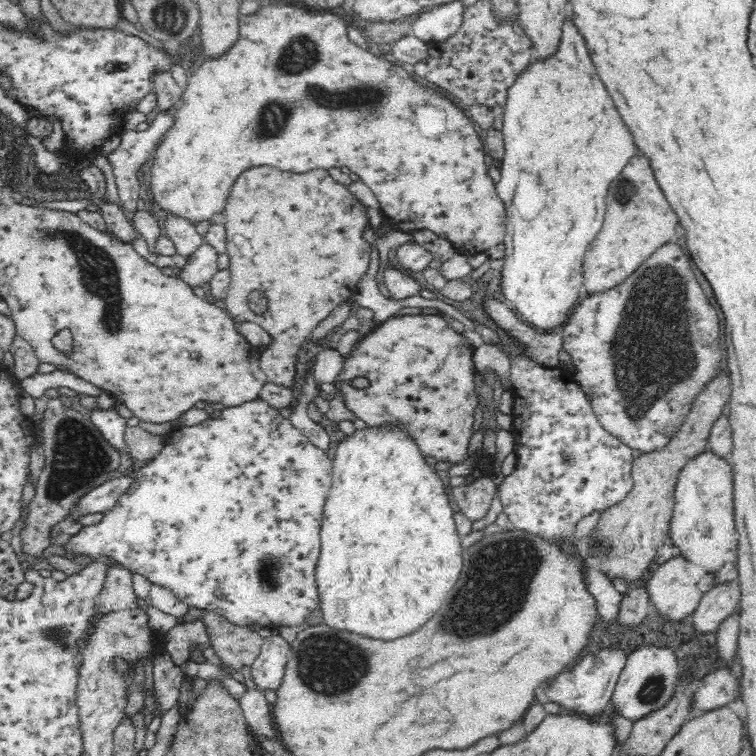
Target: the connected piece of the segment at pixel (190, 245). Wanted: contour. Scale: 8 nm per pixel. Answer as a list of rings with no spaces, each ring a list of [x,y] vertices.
[[[168,212],[164,222],[165,236],[170,237],[176,243],[178,253],[185,257],[204,243],[202,236],[195,228],[196,225],[190,219],[172,212]]]

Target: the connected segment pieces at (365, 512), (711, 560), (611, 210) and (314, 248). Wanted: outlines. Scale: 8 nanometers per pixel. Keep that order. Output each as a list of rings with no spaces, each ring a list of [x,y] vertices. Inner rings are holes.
[[[394,419],[379,425],[367,425],[358,428],[338,442],[334,450],[332,463],[332,490],[330,498],[324,510],[324,528],[322,528],[322,558],[318,564],[318,592],[320,593],[321,609],[323,610],[325,623],[334,628],[342,628],[346,632],[364,634],[372,638],[392,640],[398,636],[406,636],[414,632],[418,626],[422,626],[428,618],[432,618],[440,606],[446,600],[446,594],[456,586],[460,574],[462,574],[462,538],[459,535],[455,523],[455,512],[450,502],[450,486],[447,478],[435,467],[426,462],[426,455],[420,448],[418,441],[412,436],[408,424],[403,420]]]
[[[714,450],[699,452],[684,463],[676,477],[673,492],[674,518],[672,518],[672,538],[682,554],[698,566],[708,570],[722,566],[726,560],[726,548],[716,546],[716,532],[736,532],[734,524],[733,468],[726,457]]]
[[[642,154],[634,156],[608,187],[608,204],[604,226],[585,252],[582,273],[588,293],[595,293],[615,285],[630,276],[648,256],[676,238],[678,220],[664,202],[664,196],[654,182],[648,160]]]
[[[254,168],[244,172],[240,178],[234,182],[229,202],[226,209],[223,210],[227,218],[225,227],[225,237],[227,238],[227,253],[229,254],[229,270],[231,273],[231,282],[228,287],[228,294],[220,301],[222,307],[237,323],[252,323],[261,326],[264,330],[272,335],[272,344],[267,347],[267,350],[259,355],[260,368],[266,373],[268,382],[274,382],[277,385],[286,385],[294,387],[293,380],[293,363],[292,356],[300,350],[300,346],[308,335],[320,324],[325,318],[332,314],[332,310],[336,310],[342,302],[350,300],[353,297],[356,286],[360,279],[364,277],[370,269],[370,260],[372,260],[372,245],[366,238],[366,232],[370,230],[371,220],[368,217],[368,207],[364,206],[350,190],[348,186],[342,185],[332,178],[332,174],[328,171],[313,171],[308,174],[298,174],[294,172],[283,172],[276,168]],[[252,292],[260,292],[268,302],[266,311],[262,314],[256,314],[250,308],[250,296]]]

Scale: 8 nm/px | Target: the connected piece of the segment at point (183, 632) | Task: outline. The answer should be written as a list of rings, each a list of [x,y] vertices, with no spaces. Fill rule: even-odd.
[[[203,621],[184,624],[184,626],[178,624],[163,636],[164,647],[178,666],[189,661],[188,656],[192,652],[193,644],[210,643],[211,638],[208,626]]]

